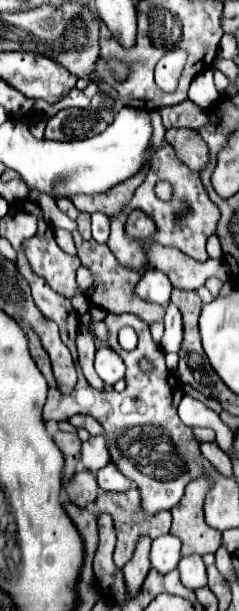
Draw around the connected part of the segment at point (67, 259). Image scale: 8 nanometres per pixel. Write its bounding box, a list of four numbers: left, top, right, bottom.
[25,220,81,298]

